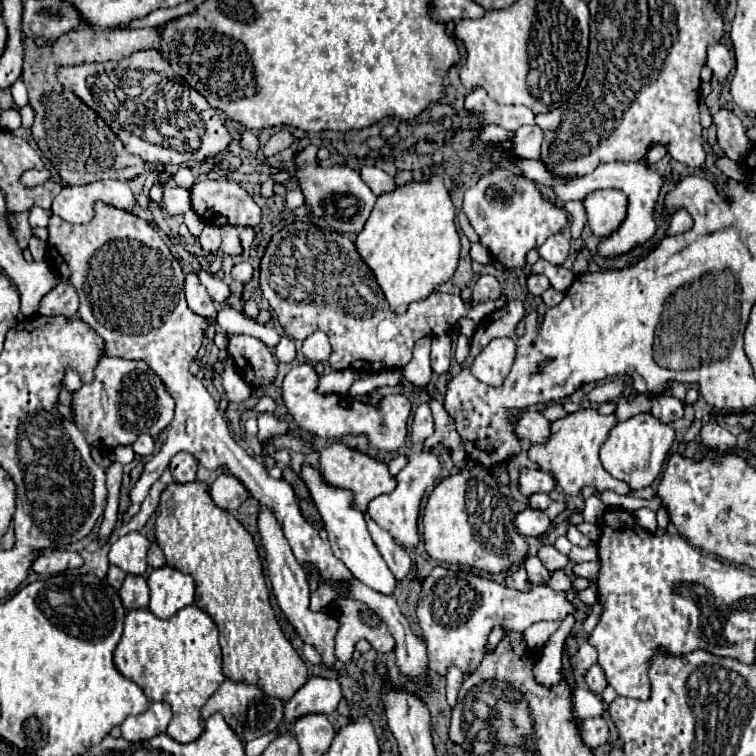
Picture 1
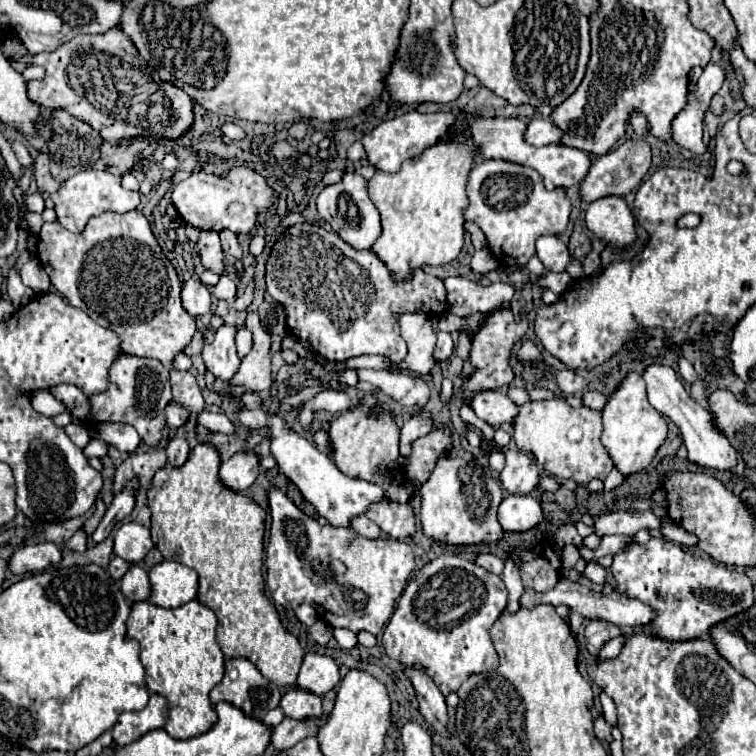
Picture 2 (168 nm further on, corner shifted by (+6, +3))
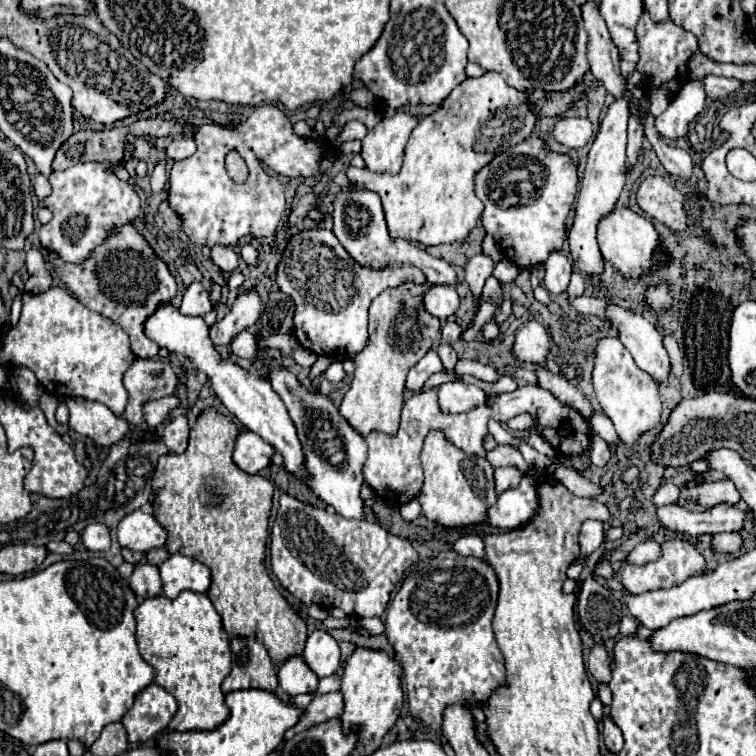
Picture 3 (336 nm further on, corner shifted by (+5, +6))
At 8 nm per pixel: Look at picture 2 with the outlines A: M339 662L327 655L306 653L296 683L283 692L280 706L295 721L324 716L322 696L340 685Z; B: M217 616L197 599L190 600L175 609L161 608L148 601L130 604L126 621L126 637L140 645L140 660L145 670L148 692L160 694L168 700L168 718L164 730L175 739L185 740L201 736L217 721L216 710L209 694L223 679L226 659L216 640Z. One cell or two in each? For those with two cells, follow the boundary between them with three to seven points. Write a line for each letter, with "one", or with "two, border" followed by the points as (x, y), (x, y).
A: two, border (293, 686), (304, 688), (321, 697)
B: one

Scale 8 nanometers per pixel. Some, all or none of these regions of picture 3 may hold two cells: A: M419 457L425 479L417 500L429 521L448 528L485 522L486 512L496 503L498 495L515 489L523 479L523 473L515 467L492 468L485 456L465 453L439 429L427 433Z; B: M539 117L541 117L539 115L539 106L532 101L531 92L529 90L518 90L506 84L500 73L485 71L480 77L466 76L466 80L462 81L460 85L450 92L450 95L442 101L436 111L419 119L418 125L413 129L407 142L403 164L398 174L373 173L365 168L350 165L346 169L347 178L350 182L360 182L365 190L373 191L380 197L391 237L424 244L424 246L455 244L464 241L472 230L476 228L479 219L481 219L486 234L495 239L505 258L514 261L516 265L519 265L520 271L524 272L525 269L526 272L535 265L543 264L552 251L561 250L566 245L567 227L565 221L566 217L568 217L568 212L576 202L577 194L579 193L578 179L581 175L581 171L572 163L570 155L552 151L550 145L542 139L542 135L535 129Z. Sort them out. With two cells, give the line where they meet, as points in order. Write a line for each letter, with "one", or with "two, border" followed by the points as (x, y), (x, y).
A: two, border (494, 468), (492, 471), (494, 490), (498, 494)
B: two, border (535, 129), (523, 140), (496, 154), (476, 174), (474, 192), (483, 205), (481, 218)

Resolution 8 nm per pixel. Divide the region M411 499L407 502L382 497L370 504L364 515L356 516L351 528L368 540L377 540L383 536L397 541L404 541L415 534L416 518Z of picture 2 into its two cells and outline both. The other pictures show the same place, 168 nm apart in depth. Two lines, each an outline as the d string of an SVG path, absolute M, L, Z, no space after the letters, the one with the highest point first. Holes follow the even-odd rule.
M382 497L370 504L364 515L381 528L383 536L397 541L404 541L415 534L416 518L411 499L407 502Z
M365 515L356 516L351 522L351 528L368 540L377 540L383 537L381 528L379 528L375 522L369 520Z

